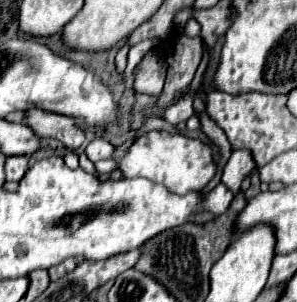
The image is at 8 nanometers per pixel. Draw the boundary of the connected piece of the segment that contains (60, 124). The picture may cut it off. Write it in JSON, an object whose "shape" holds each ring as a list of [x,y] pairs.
{"shape":[[[43,109],[27,111],[27,125],[35,131],[37,137],[59,139],[67,149],[77,149],[85,141],[85,131],[71,117],[55,115]]]}

